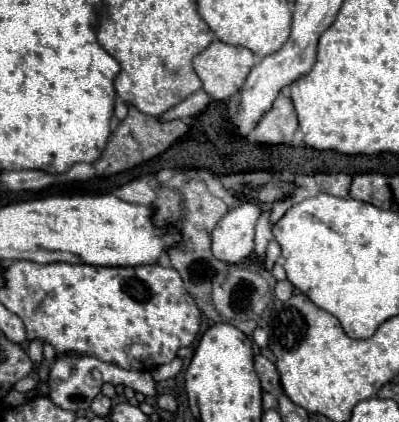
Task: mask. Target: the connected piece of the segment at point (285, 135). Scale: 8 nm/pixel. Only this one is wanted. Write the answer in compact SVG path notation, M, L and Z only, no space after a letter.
M279 94L271 110L265 112L259 124L249 132L249 140L261 144L291 144L295 132L297 116L291 98Z

